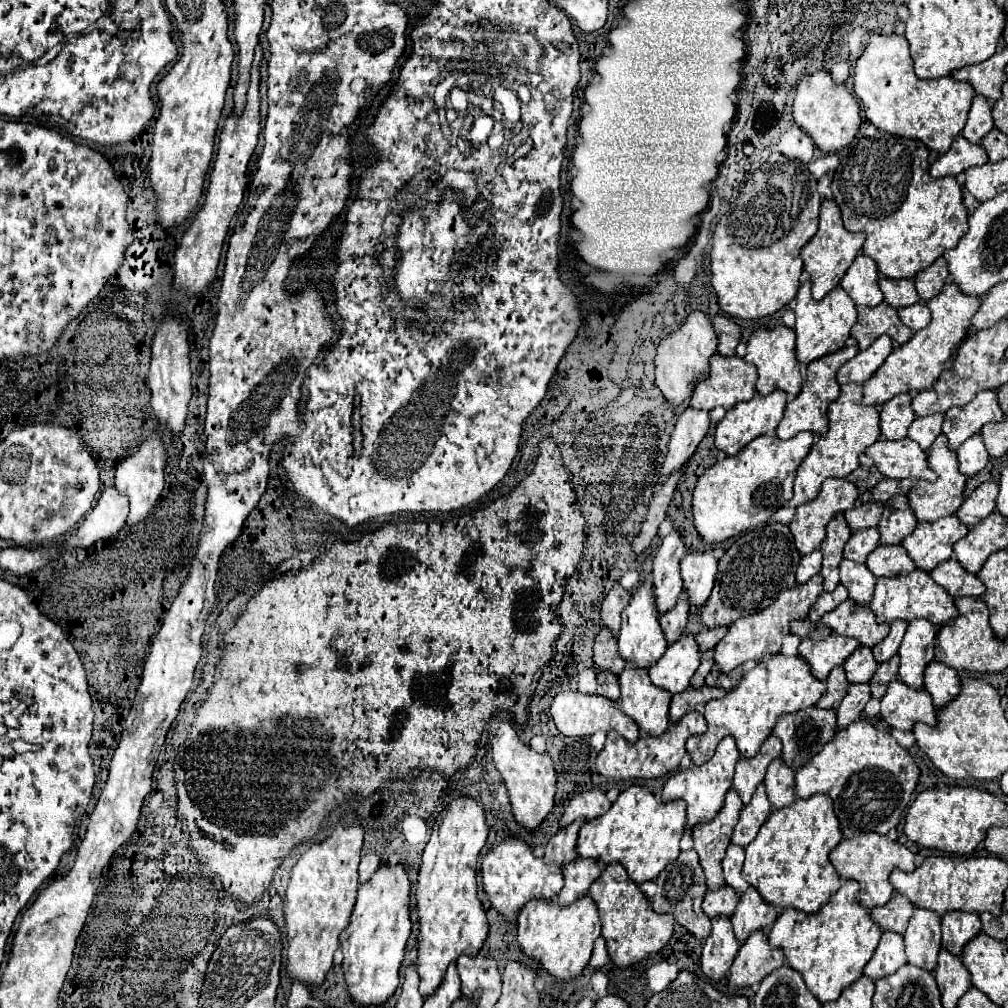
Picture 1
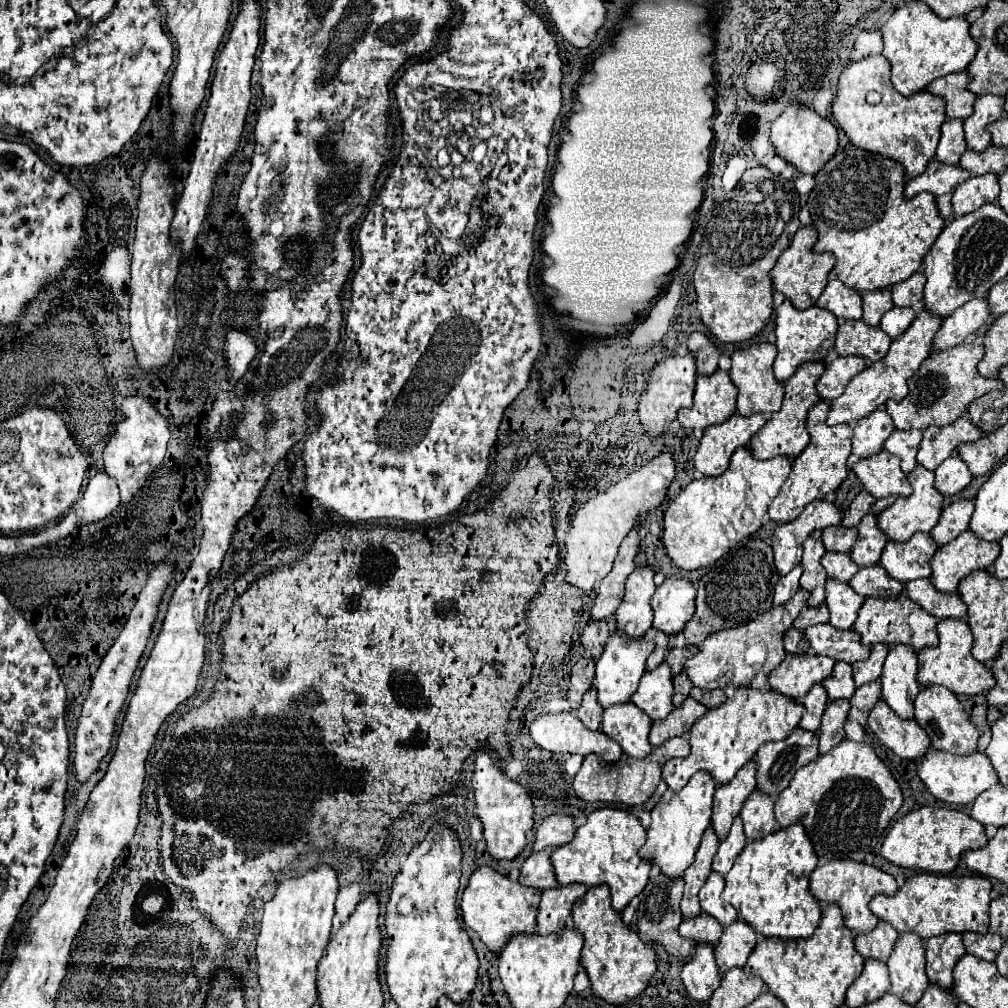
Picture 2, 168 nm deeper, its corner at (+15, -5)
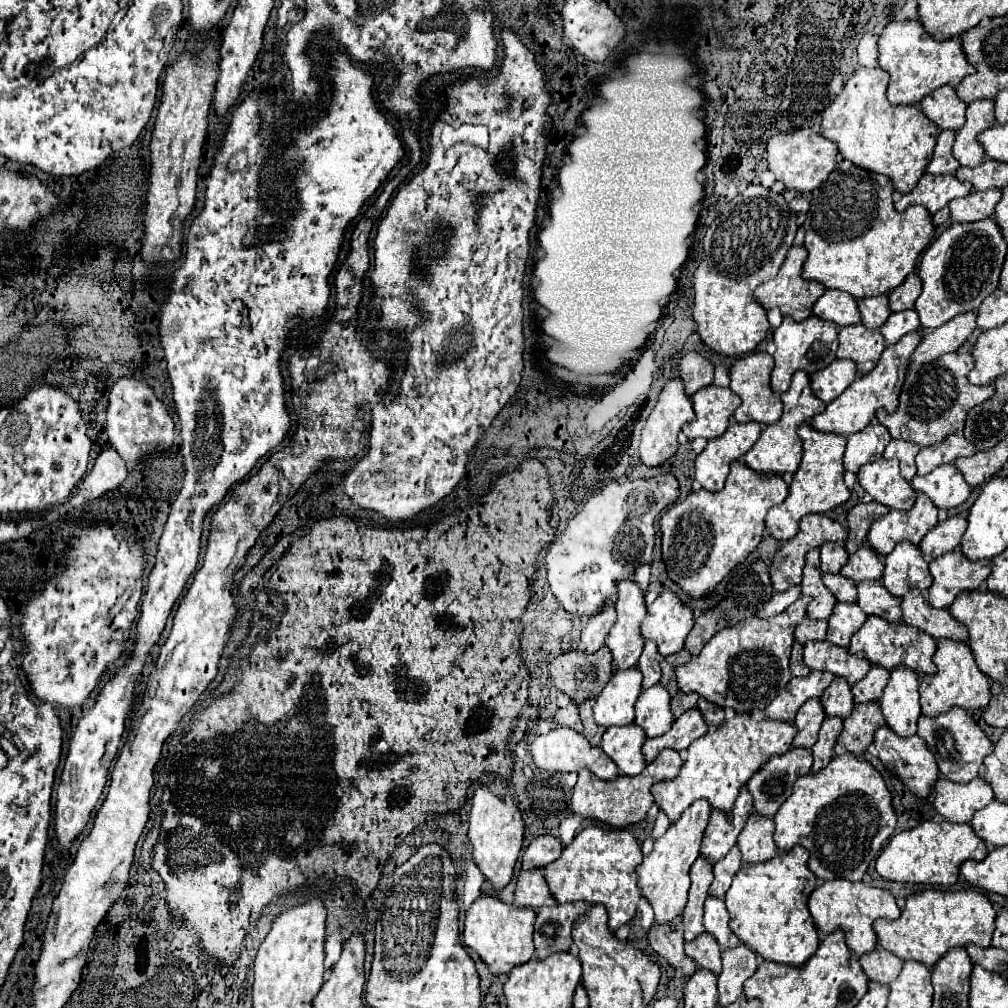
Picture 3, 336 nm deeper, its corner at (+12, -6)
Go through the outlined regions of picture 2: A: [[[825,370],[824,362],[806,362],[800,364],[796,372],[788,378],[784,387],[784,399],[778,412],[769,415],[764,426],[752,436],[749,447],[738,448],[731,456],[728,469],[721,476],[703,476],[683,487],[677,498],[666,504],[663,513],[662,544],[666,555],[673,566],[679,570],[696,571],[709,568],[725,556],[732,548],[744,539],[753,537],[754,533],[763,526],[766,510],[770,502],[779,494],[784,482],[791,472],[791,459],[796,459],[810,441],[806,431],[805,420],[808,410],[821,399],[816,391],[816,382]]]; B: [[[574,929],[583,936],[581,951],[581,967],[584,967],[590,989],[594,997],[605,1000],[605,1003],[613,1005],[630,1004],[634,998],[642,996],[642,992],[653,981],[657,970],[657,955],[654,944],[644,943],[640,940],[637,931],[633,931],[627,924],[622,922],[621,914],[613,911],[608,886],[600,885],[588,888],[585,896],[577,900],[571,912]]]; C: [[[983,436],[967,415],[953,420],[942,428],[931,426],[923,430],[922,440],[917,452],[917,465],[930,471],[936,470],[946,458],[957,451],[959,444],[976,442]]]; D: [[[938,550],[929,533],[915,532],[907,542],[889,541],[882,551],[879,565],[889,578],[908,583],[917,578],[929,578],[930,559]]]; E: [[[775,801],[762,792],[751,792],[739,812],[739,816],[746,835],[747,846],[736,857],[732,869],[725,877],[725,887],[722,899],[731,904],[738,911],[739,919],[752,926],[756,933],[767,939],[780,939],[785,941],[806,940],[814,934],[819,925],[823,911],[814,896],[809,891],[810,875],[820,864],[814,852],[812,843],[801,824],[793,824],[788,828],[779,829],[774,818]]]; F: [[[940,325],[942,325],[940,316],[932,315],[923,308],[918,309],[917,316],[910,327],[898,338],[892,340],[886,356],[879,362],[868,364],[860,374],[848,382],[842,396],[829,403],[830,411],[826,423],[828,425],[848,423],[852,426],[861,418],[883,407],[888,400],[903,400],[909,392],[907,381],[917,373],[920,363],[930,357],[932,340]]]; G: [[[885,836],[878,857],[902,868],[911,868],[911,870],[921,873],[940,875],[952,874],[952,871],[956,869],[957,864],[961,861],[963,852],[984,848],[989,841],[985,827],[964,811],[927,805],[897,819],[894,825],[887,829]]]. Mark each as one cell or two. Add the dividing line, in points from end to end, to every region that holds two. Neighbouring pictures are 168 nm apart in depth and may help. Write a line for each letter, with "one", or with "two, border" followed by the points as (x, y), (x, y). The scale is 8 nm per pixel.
A: two, border (749, 447), (750, 451), (758, 459), (767, 459), (776, 455), (785, 455), (790, 459)
B: one
C: one
D: one
E: two, border (779, 829), (763, 837), (747, 843)
F: one
G: one

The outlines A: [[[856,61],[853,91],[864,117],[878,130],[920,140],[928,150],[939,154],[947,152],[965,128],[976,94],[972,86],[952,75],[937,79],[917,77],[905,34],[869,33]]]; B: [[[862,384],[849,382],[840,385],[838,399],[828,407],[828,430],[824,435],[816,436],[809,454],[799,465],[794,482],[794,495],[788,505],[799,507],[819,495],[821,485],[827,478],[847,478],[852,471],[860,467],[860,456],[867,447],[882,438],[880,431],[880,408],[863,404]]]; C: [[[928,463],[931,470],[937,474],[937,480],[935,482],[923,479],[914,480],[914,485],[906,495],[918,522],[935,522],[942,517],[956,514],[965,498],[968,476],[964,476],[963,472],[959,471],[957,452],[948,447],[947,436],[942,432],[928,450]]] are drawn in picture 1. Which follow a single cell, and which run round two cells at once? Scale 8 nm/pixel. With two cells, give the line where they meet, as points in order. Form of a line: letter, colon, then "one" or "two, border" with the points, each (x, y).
A: one
B: one
C: one

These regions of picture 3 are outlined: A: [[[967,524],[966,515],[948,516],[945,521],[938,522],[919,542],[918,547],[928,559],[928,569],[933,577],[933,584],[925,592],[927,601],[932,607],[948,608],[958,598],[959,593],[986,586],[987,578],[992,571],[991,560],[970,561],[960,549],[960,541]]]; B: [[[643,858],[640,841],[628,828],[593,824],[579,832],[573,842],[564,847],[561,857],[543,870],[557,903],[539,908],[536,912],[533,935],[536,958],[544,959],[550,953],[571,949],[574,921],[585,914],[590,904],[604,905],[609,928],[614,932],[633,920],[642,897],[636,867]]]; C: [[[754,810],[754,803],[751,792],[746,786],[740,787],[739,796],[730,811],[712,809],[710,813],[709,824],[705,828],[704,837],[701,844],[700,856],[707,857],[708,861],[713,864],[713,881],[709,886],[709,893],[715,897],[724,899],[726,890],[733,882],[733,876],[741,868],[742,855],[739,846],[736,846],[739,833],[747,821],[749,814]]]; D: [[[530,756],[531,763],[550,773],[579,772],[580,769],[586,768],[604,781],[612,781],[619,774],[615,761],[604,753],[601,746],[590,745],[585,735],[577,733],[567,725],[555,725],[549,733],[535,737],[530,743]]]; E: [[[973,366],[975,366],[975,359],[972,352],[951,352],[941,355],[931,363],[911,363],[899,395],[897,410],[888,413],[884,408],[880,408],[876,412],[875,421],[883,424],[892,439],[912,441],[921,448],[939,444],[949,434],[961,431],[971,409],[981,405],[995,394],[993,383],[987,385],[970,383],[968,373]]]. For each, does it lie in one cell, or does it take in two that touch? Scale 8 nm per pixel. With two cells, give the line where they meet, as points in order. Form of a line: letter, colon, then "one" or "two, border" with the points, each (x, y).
A: two, border (959, 548), (953, 548), (939, 556), (934, 556), (929, 561)
B: two, border (557, 903), (582, 899), (589, 904)
C: two, border (735, 846), (724, 856), (713, 864)
D: one
E: one

